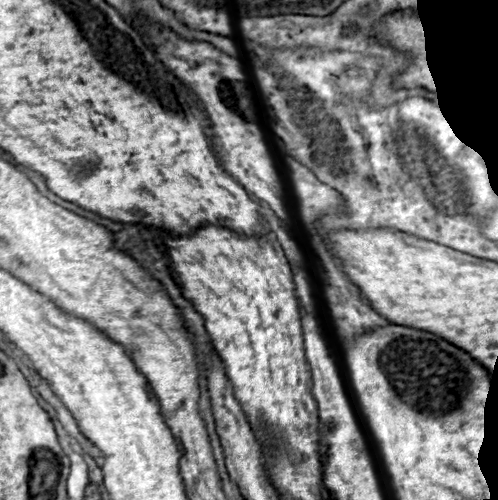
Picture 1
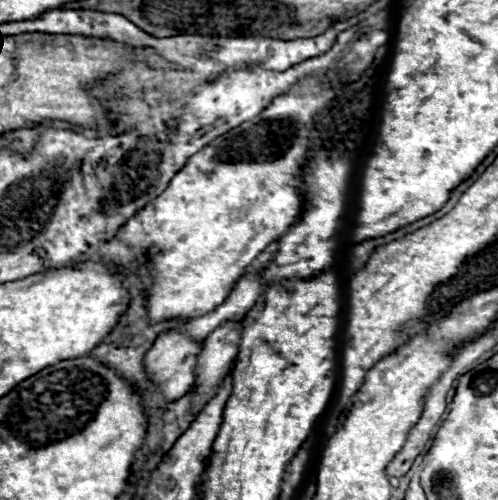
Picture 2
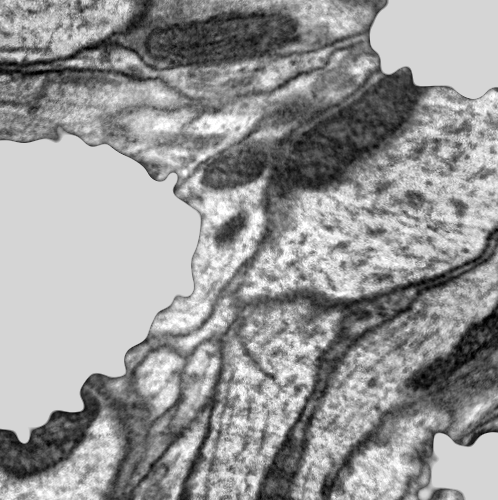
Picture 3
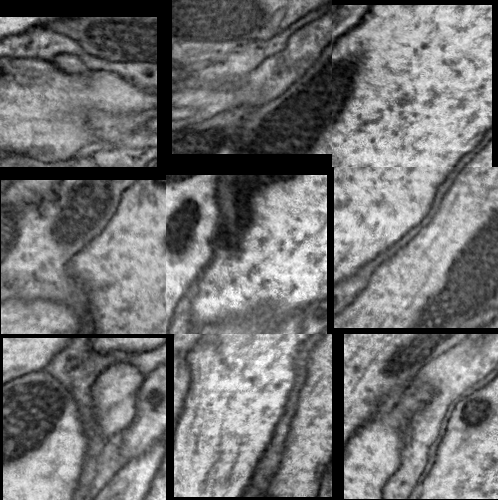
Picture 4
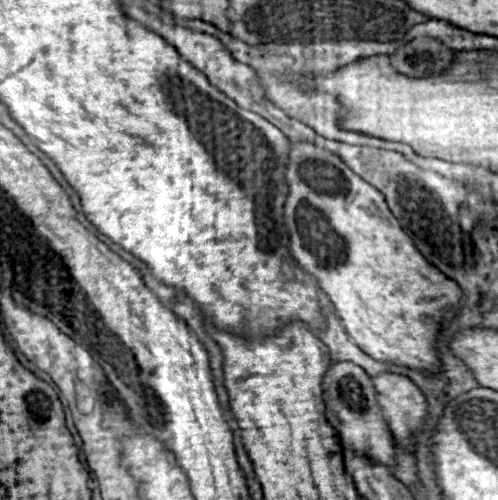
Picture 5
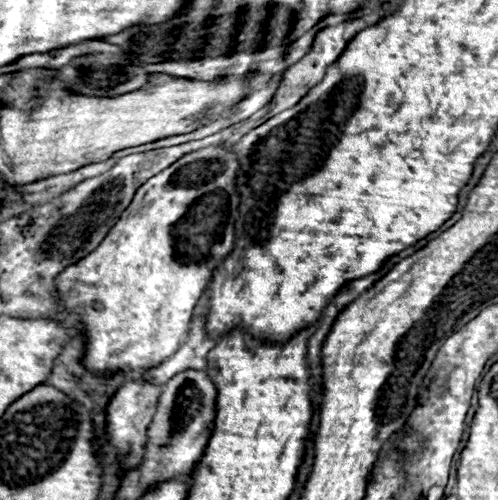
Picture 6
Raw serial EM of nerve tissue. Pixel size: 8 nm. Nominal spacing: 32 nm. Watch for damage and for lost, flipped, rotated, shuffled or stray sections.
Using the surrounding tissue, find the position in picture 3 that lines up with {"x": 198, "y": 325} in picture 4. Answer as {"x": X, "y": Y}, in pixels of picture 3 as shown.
{"x": 238, "y": 309}

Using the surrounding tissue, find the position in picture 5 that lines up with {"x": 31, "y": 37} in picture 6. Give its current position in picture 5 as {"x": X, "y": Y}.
{"x": 485, "y": 20}

